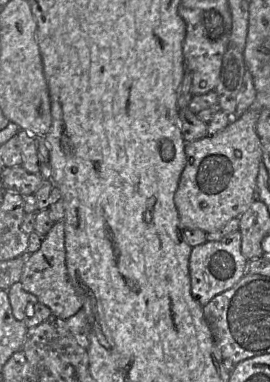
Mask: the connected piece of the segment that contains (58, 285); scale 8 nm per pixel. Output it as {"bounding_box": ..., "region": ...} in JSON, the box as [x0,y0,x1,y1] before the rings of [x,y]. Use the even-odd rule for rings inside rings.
{"bounding_box":[20,221,82,320],"region":[[[64,221],[54,223],[44,236],[39,250],[26,256],[20,283],[26,292],[33,294],[57,318],[67,320],[82,308],[82,300],[74,289],[66,268]]]}

